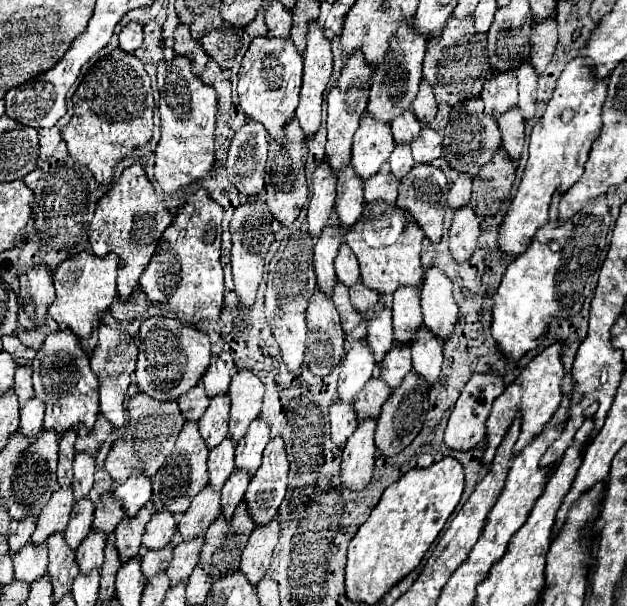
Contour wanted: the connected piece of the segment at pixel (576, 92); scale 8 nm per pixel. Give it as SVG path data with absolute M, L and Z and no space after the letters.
M574 58L566 64L556 82L554 96L548 102L544 116L534 124L530 134L530 156L522 182L512 198L508 214L498 228L498 254L500 260L512 262L520 256L536 230L548 222L548 206L554 192L566 192L582 174L592 142L600 134L602 104L606 100L606 82L594 78L588 58Z

